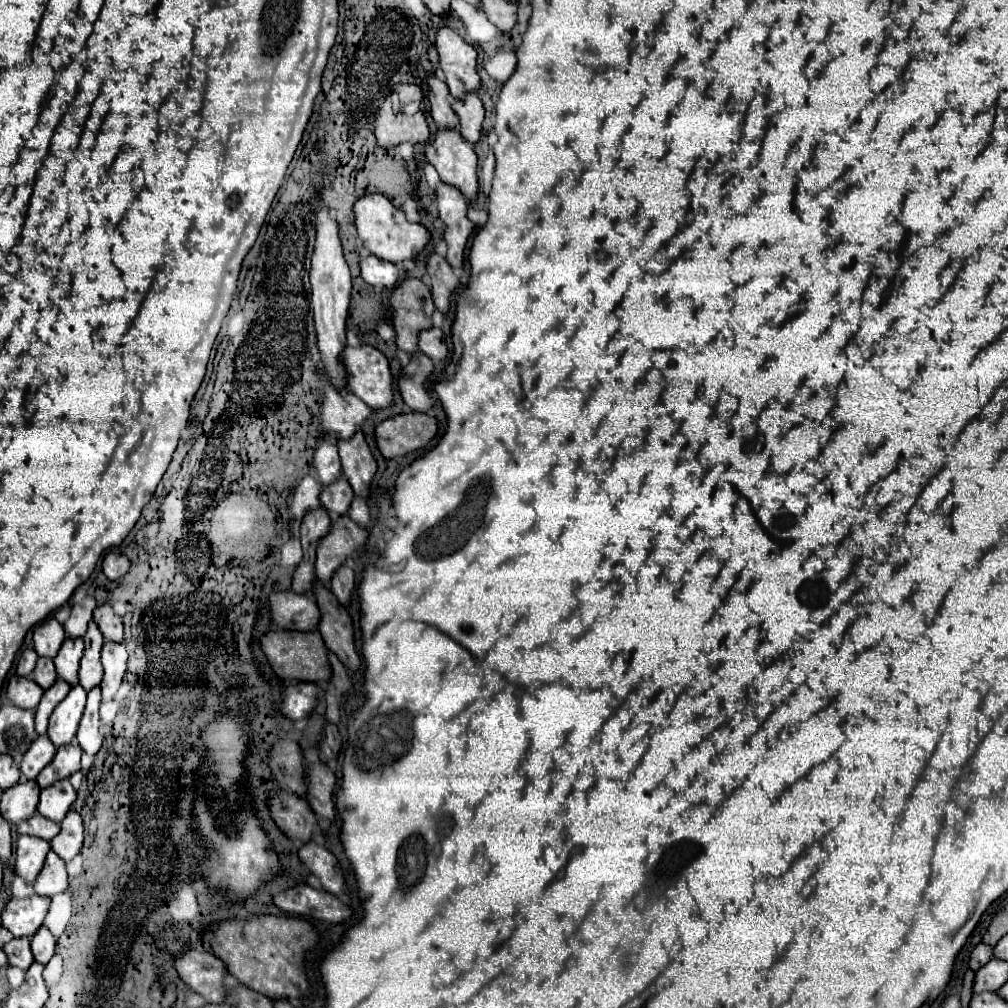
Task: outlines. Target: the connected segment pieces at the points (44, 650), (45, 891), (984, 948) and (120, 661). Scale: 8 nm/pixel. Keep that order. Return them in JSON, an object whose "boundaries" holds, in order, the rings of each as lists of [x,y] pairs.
{"boundaries":[[[[46,619],[34,629],[34,649],[40,657],[54,657],[66,637],[64,627],[54,619]]],[[[50,851],[50,853],[46,855],[46,861],[44,861],[42,871],[40,871],[38,877],[34,879],[34,891],[36,891],[38,895],[52,897],[52,895],[64,893],[66,889],[68,889],[66,865],[64,865],[64,861],[62,861],[54,851]]],[[[980,943],[980,945],[976,945],[976,949],[972,951],[968,965],[970,965],[970,969],[978,971],[978,969],[980,969],[982,965],[986,965],[990,959],[992,959],[992,947],[986,945],[986,943]]],[[[114,641],[104,643],[104,647],[102,647],[104,679],[100,683],[102,697],[114,697],[114,693],[118,691],[124,671],[126,671],[126,659],[128,659],[128,653],[126,653],[124,643],[114,643]]]]}

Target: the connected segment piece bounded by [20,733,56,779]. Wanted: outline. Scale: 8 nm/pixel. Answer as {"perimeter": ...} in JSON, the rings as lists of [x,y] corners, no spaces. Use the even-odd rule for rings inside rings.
{"perimeter":[[[46,733],[38,735],[38,739],[28,747],[28,751],[22,757],[20,763],[22,775],[28,779],[36,779],[38,773],[54,759],[54,755],[56,755],[56,747],[50,741],[50,737]]]}

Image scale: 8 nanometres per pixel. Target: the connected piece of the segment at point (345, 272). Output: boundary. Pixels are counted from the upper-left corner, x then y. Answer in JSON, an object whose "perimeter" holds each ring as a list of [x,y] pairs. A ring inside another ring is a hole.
{"perimeter":[[[320,207],[316,211],[316,243],[314,243],[314,253],[312,253],[310,283],[312,283],[314,323],[318,325],[318,345],[320,345],[320,355],[322,355],[326,373],[334,387],[346,387],[346,379],[344,379],[346,373],[340,365],[338,355],[346,343],[346,315],[348,315],[348,305],[350,305],[352,277],[350,277],[350,269],[342,255],[338,223],[332,217],[330,209],[326,207]]]}

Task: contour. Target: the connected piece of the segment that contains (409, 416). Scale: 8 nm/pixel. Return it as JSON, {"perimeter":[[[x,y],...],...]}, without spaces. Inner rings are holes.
{"perimeter":[[[402,413],[376,425],[376,445],[386,459],[426,447],[436,435],[436,421],[426,413]]]}

